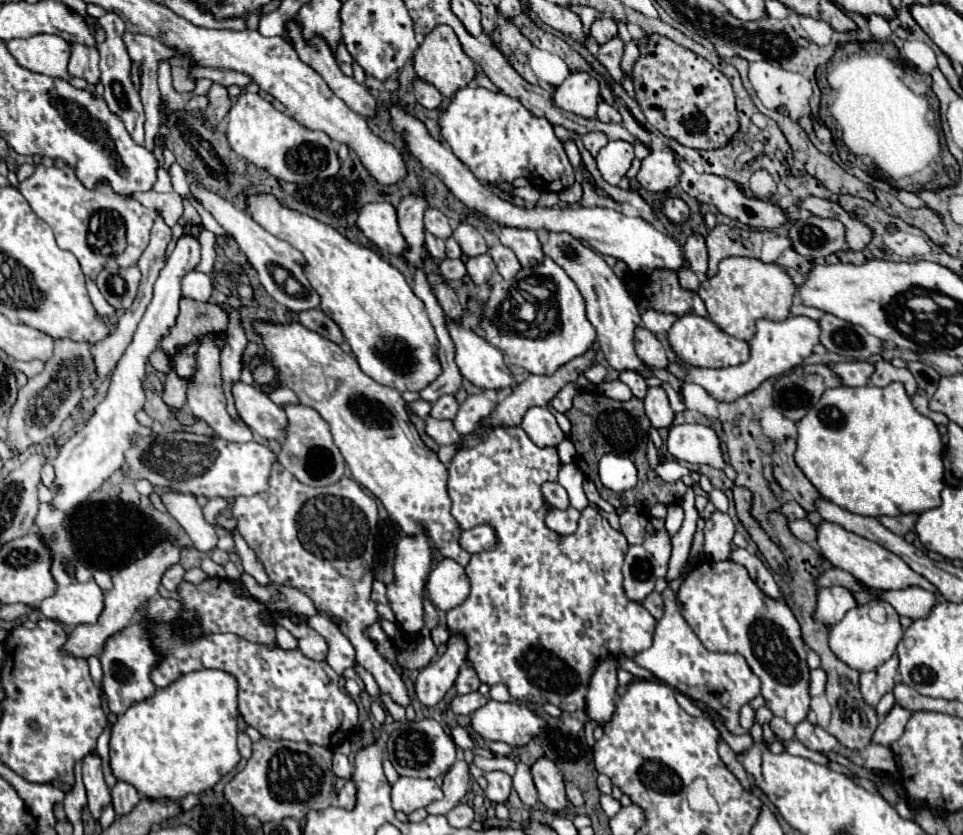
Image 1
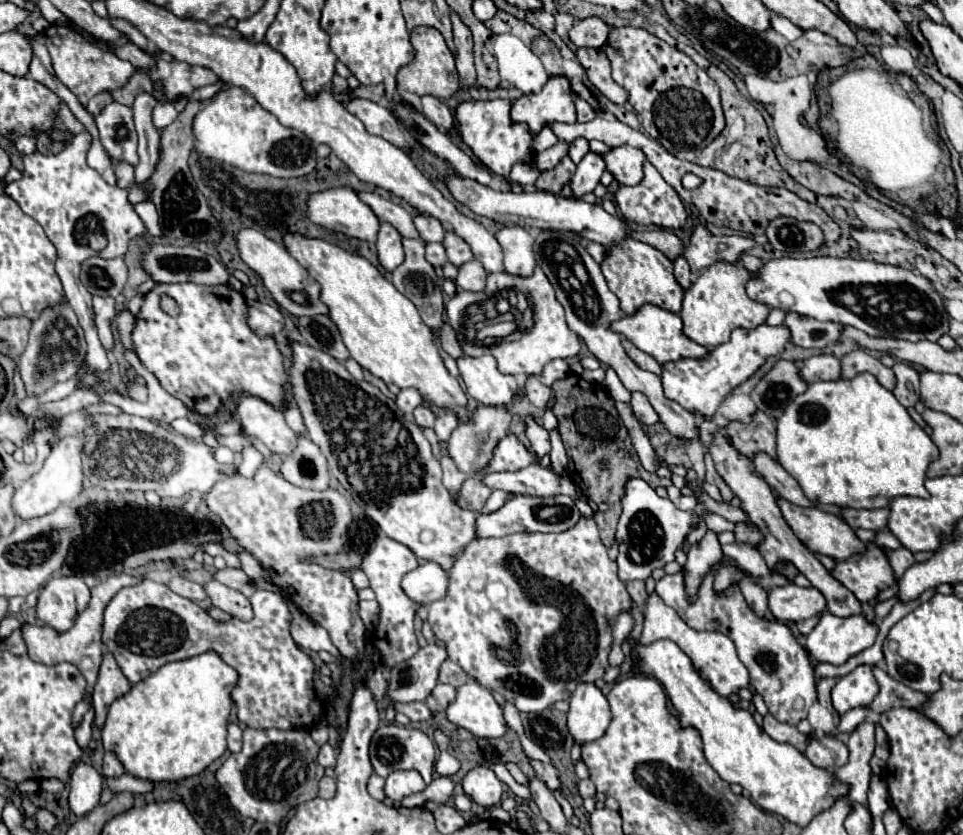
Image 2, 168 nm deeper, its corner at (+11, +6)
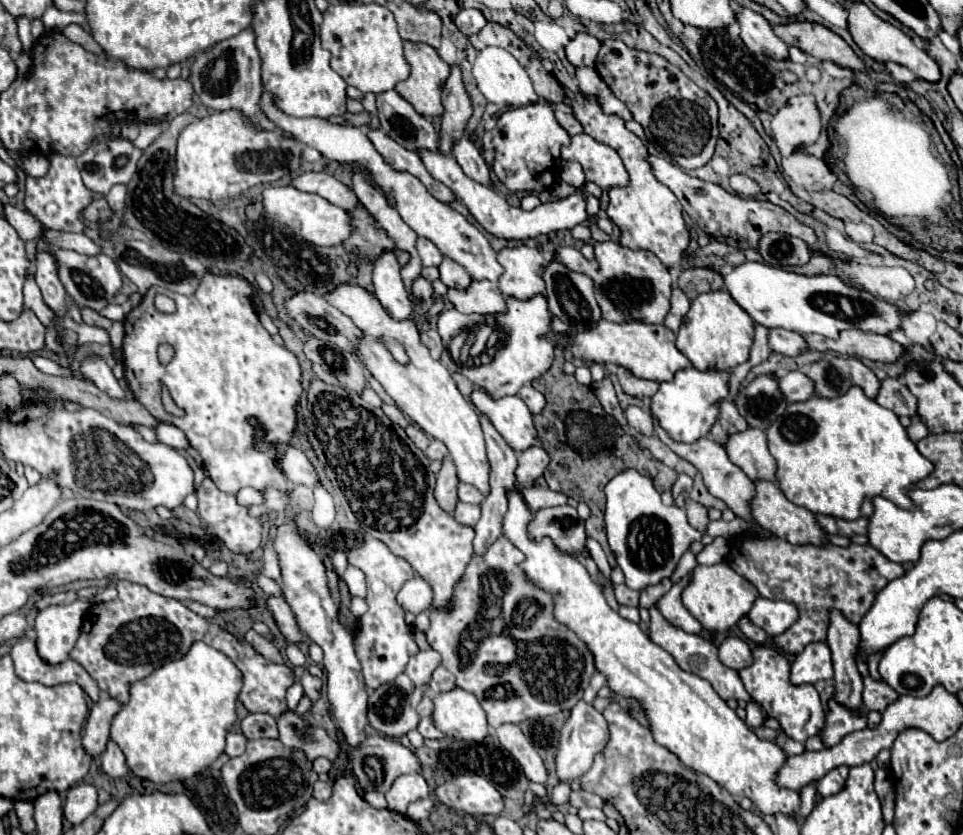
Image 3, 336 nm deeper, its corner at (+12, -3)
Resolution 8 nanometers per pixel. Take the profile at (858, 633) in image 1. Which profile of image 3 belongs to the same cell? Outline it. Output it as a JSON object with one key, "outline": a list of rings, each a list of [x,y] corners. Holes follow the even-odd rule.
{"outline":[[[826,642],[808,644],[792,662],[792,684],[816,684],[834,676],[830,668],[830,646]]]}

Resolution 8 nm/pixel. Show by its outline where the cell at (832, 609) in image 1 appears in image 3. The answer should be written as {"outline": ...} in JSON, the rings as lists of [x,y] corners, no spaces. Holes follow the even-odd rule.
{"outline":[[[758,598],[748,612],[748,618],[766,630],[770,636],[778,636],[798,620],[798,606],[786,600],[766,600]]]}

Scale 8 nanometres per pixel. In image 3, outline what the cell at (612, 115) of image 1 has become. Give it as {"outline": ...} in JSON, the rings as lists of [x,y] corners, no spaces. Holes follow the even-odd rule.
{"outline":[[[554,104],[554,114],[556,114],[556,120],[566,128],[566,132],[570,136],[584,132],[582,124],[578,124],[578,120],[574,118],[574,114],[570,112],[570,106],[566,106],[566,104]]]}

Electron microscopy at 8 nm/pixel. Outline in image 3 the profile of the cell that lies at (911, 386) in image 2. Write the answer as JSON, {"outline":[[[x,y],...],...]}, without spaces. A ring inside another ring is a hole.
{"outline":[[[886,378],[876,396],[876,402],[898,416],[914,416],[916,414],[916,398],[906,388],[902,378]]]}

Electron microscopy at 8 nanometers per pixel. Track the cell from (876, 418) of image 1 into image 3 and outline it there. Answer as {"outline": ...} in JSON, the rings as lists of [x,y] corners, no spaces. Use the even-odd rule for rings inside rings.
{"outline":[[[852,386],[846,394],[836,396],[836,398],[812,396],[810,400],[790,404],[790,406],[786,408],[786,412],[784,412],[778,420],[774,420],[774,422],[768,426],[766,434],[768,434],[768,450],[770,450],[770,454],[774,456],[774,460],[776,460],[776,464],[778,464],[778,474],[776,474],[776,476],[778,476],[778,482],[780,482],[780,490],[784,492],[784,496],[786,496],[788,500],[792,500],[794,504],[798,504],[798,506],[802,506],[802,508],[808,508],[808,510],[814,512],[814,514],[826,514],[826,516],[836,516],[836,518],[844,518],[844,520],[856,520],[856,518],[862,518],[862,516],[864,516],[864,518],[870,518],[870,516],[874,514],[874,504],[872,504],[872,502],[874,502],[874,496],[888,498],[888,500],[894,502],[896,506],[910,510],[910,508],[914,508],[914,502],[910,500],[908,490],[912,490],[920,480],[924,480],[924,478],[934,470],[934,464],[930,464],[930,460],[926,460],[926,458],[918,452],[916,444],[906,436],[906,428],[900,424],[898,416],[896,416],[894,412],[890,412],[888,408],[882,408],[874,398],[868,398],[868,396],[862,392],[862,388],[858,388],[858,386]]]}

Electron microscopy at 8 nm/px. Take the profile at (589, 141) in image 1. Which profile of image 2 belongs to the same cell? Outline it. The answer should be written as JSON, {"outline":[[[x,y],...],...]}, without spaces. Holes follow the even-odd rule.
{"outline":[[[575,139],[575,141],[571,143],[571,147],[569,147],[569,157],[571,157],[573,163],[579,163],[587,153],[589,153],[589,143],[587,143],[587,139]]]}

